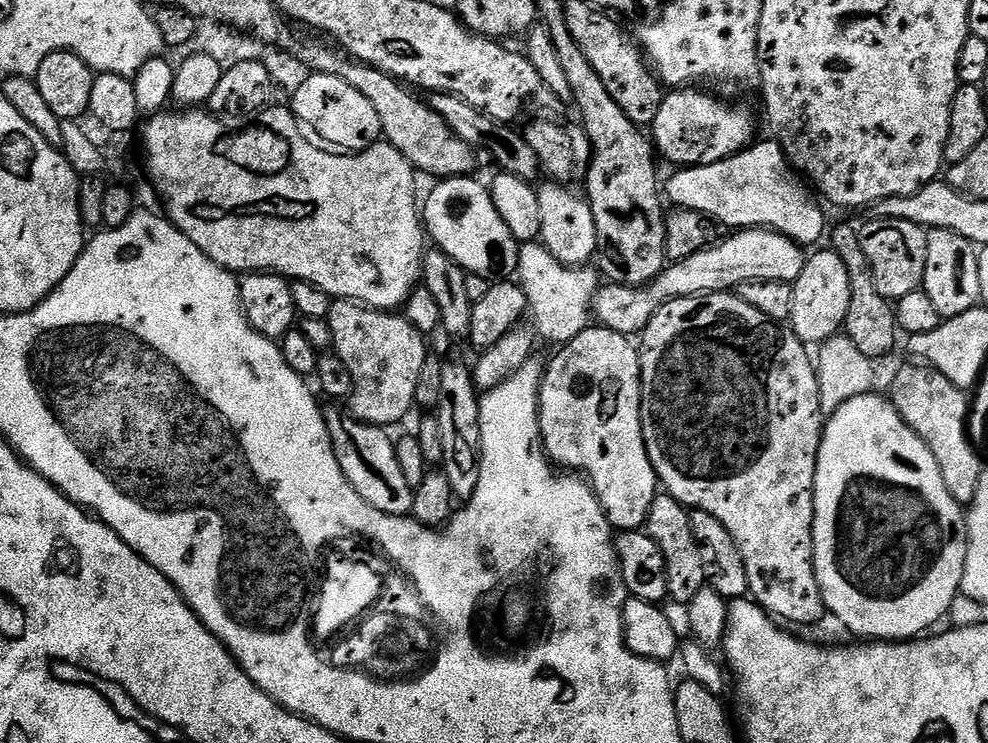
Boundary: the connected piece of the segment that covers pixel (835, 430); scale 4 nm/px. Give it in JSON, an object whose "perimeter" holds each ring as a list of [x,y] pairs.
{"perimeter":[[[871,391],[864,396],[850,398],[850,402],[846,402],[827,417],[816,463],[812,561],[825,609],[831,615],[833,612],[856,635],[853,637],[867,638],[872,642],[899,642],[911,640],[932,630],[927,628],[934,627],[940,619],[943,621],[947,617],[951,603],[961,593],[960,583],[968,549],[968,522],[965,509],[957,500],[950,498],[950,490],[946,490],[946,482],[942,482],[942,470],[938,470],[938,462],[934,462],[934,454],[930,454],[930,446],[926,446],[926,442],[922,442],[922,438],[918,438],[918,434],[914,434],[910,426],[906,426],[906,422],[887,395],[876,395],[875,391]]]}

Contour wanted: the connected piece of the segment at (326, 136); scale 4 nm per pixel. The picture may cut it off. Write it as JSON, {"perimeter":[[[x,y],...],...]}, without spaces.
{"perimeter":[[[312,72],[298,92],[291,96],[290,107],[301,125],[309,124],[325,140],[323,143],[333,149],[355,154],[364,152],[381,139],[378,113],[374,111],[374,106],[370,106],[370,101],[362,98],[350,82],[342,82],[342,78],[337,76]]]}

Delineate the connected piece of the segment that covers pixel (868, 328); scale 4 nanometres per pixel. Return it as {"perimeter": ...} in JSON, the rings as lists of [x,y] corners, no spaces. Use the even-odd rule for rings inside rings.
{"perimeter":[[[840,224],[836,229],[831,229],[830,238],[831,234],[831,251],[836,252],[842,262],[846,262],[846,270],[850,274],[850,310],[846,310],[843,335],[848,336],[850,342],[854,342],[854,346],[858,346],[862,354],[866,354],[866,358],[874,362],[879,361],[879,356],[886,355],[895,346],[896,336],[898,337],[893,301],[882,298],[882,294],[878,294],[878,286],[874,286],[868,259],[866,254],[862,254],[859,231],[848,224]]]}

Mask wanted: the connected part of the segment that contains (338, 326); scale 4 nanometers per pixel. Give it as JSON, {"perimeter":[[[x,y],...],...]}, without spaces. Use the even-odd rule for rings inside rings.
{"perimeter":[[[333,299],[327,322],[332,335],[332,348],[336,356],[346,362],[346,370],[350,370],[352,415],[368,424],[389,426],[398,423],[416,404],[418,374],[422,374],[422,362],[426,362],[430,354],[430,348],[424,345],[425,337],[399,311],[370,308],[359,300]]]}

